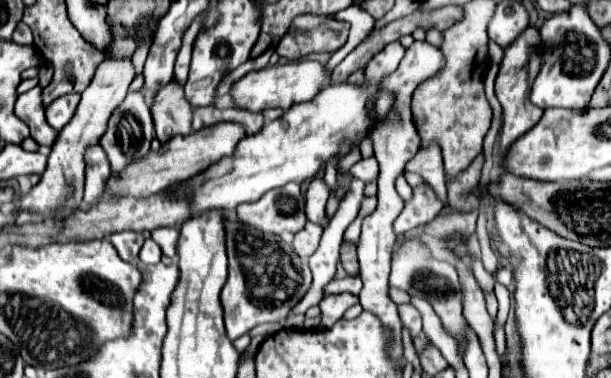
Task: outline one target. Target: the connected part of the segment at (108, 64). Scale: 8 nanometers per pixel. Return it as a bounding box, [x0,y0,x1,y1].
[21,56,135,216]

